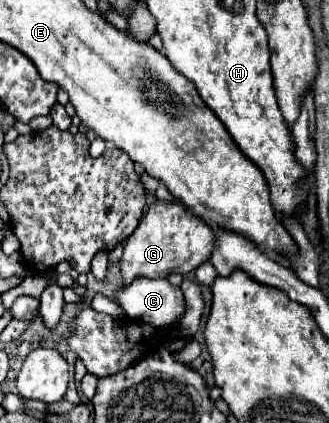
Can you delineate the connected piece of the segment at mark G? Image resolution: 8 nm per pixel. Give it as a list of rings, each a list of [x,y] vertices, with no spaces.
[[[157,199],[153,205],[149,205],[137,229],[125,241],[125,249],[121,257],[123,283],[129,283],[133,281],[133,277],[139,277],[139,275],[149,279],[167,277],[169,273],[187,275],[193,269],[197,269],[201,263],[209,261],[215,245],[217,245],[215,231],[203,221],[199,221],[197,217],[193,217],[185,209],[185,205],[177,201]]]

